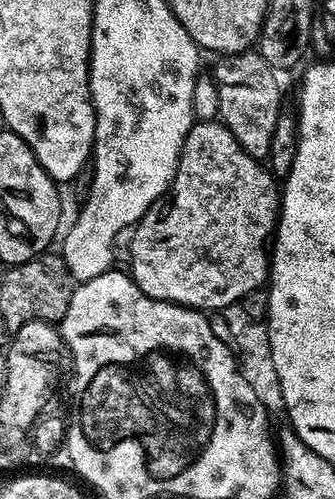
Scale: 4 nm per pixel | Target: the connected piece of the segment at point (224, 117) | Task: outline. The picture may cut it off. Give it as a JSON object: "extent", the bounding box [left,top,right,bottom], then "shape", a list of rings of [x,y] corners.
{"extent":[213,51,282,161],"shape":[[[260,51],[237,52],[233,56],[218,59],[213,68],[217,79],[217,108],[221,111],[220,123],[225,124],[231,134],[243,146],[247,154],[264,161],[269,154],[271,138],[275,134],[275,122],[282,115],[281,88],[277,85],[278,73],[261,57]]]}

